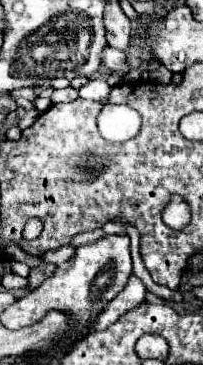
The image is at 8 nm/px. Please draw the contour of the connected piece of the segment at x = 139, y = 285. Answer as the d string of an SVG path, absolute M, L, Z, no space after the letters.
M130 275L124 291L120 291L120 295L116 295L116 299L112 299L112 303L108 303L108 307L102 311L102 315L98 315L96 323L92 323L90 331L104 329L104 327L112 325L120 315L124 315L132 307L144 303L144 297L146 297L144 283L136 275Z

